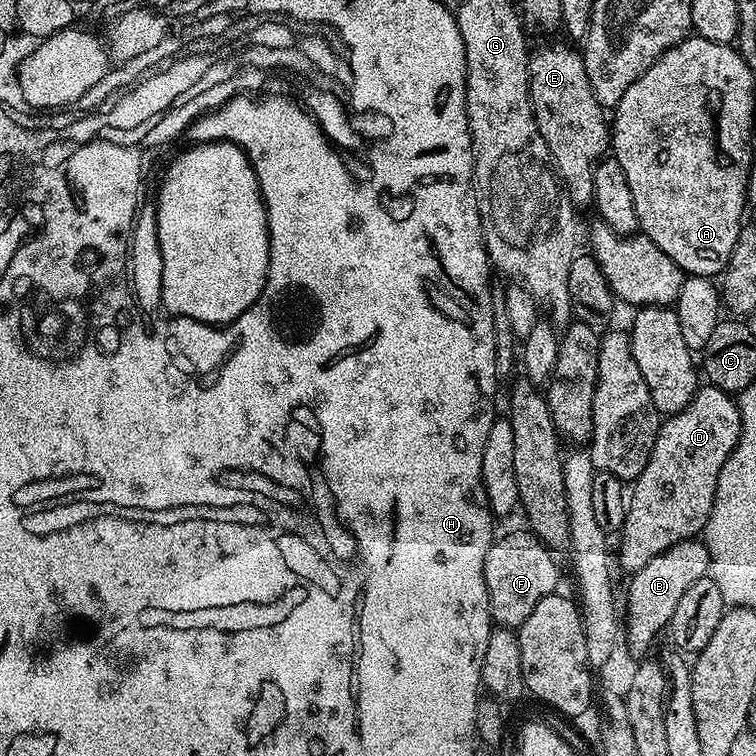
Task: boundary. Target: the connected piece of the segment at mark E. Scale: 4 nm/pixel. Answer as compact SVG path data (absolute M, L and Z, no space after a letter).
M563 43L544 44L537 52L535 49L531 53L528 62L528 93L532 99L536 125L546 142L548 153L552 156L552 166L562 181L563 191L567 192L577 209L583 210L592 204L596 162L605 159L610 148L610 124L606 119L605 109L600 107L598 98L594 98L594 90L590 90L590 78L586 78L583 55L577 49L575 52L571 43Z

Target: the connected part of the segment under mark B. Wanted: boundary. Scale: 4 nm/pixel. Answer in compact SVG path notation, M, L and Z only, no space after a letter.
M693 538L662 550L662 554L654 554L654 558L650 558L642 570L631 573L629 580L632 581L628 584L628 621L625 619L622 624L622 640L628 643L629 650L636 658L649 655L648 647L655 642L659 632L663 633L667 629L682 594L686 594L694 582L709 575L711 567L708 547L704 545L703 539Z

